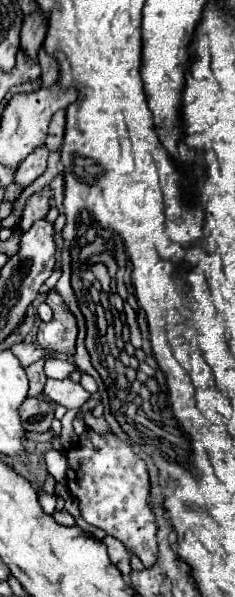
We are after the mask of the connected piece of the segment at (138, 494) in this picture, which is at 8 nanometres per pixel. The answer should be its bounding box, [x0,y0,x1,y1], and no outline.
[69,430,157,566]

